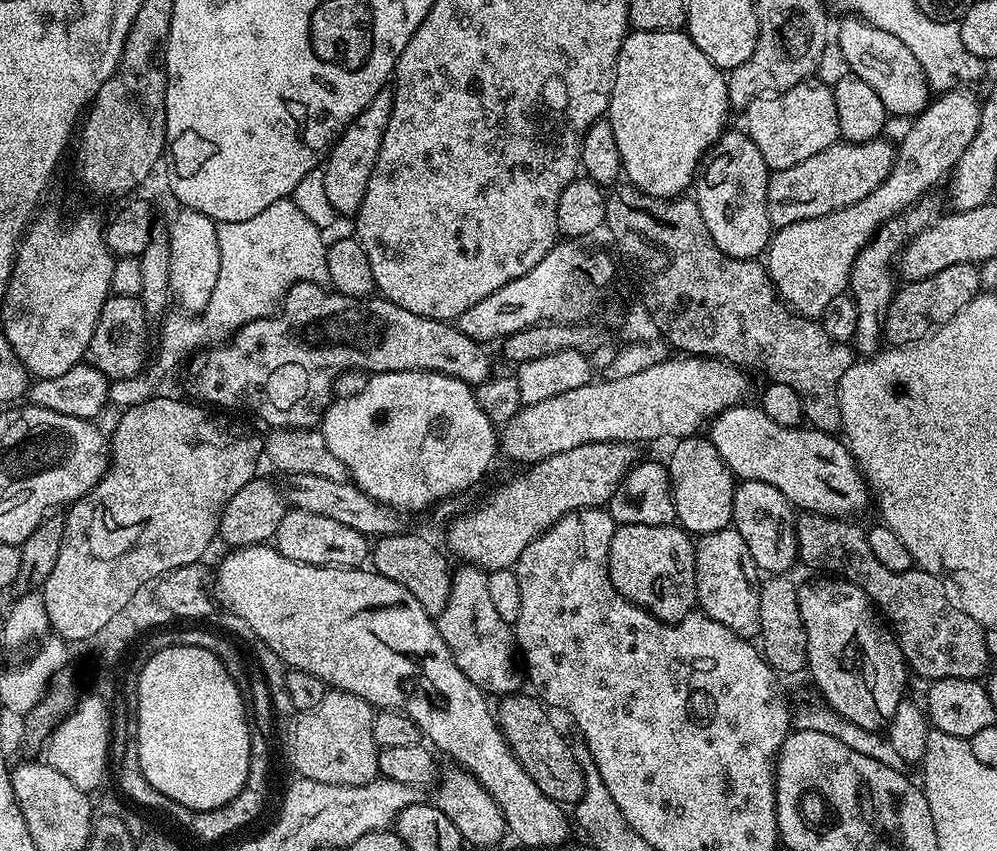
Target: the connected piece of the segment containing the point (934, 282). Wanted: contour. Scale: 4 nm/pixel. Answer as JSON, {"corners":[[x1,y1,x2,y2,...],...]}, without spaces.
{"corners":[[975,263,947,266,932,277,905,283,892,297,884,315,883,339,892,346,918,342,929,336,935,328,950,322,958,310,966,307,981,292,980,269]]}

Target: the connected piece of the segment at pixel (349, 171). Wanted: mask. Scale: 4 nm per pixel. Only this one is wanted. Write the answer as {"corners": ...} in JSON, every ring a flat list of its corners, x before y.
{"corners":[[385,86,381,92,374,94,374,102,370,102,370,106,366,106,366,110,362,110,354,122,350,122,322,165,330,206,334,206,341,217,355,217,356,211,362,206,362,198,366,198,366,186,370,182,370,174,374,174,374,162,378,158,386,126,390,126,393,106,392,88]]}

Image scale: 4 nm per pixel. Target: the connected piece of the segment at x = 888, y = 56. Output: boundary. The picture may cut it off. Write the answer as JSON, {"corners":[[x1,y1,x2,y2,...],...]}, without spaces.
{"corners":[[848,14,843,18,845,20,841,22,840,29,837,32,835,29,834,44,836,40,837,46,840,47,840,56,844,59,845,66,848,67,845,69,851,75,862,78,862,82,868,83,874,89,874,94,882,98,882,106,889,117,915,118,919,116,930,103,930,89,926,74,922,70,922,62,914,58,914,53,906,46,906,42,902,42,902,38,894,38,894,34,889,34,887,30,878,30,878,26,860,19,859,15]]}

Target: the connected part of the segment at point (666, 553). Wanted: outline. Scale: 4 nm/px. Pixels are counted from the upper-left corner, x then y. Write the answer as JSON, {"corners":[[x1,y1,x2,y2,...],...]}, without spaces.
{"corners":[[619,525,610,542,608,573,618,594,667,624,686,618,697,607,696,545,679,526]]}

